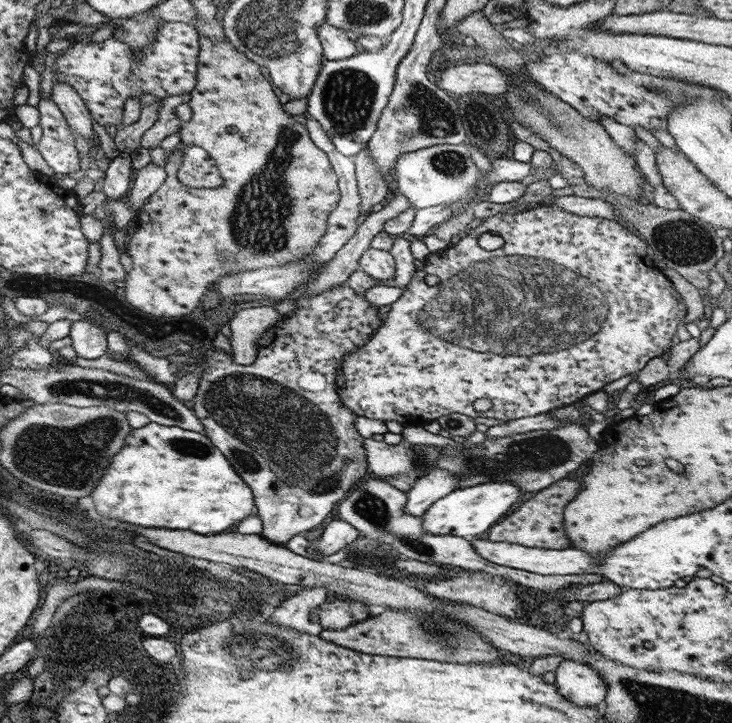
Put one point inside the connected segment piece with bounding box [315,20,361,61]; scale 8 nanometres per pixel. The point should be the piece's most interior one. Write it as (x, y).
(336, 45)

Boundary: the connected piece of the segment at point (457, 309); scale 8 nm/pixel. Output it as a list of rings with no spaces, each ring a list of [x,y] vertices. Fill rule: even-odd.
[[[542,205],[540,208],[512,214],[500,212],[484,219],[478,227],[471,228],[468,234],[463,234],[458,243],[445,245],[440,251],[431,252],[424,260],[424,268],[415,273],[412,283],[403,290],[402,297],[390,306],[386,320],[382,321],[382,325],[377,328],[368,343],[342,357],[337,386],[340,403],[356,417],[363,416],[384,422],[392,420],[402,422],[406,427],[423,427],[440,416],[453,413],[461,413],[474,419],[486,417],[506,422],[538,416],[569,405],[574,406],[587,395],[603,390],[604,386],[613,380],[639,373],[647,362],[661,357],[664,350],[672,346],[677,328],[687,315],[680,293],[647,255],[648,247],[638,234],[630,232],[617,218],[576,216],[558,206]],[[484,232],[502,236],[504,245],[493,251],[480,247],[478,238]],[[480,398],[488,398],[492,403],[492,408],[487,412],[476,412],[474,409],[474,402]]]

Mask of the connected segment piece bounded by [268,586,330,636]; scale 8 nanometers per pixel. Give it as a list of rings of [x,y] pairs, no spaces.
[[[305,586],[282,602],[282,606],[276,608],[274,614],[270,614],[272,618],[268,622],[318,636],[323,628],[320,624],[310,621],[310,614],[322,605],[328,596],[330,592],[326,587]]]

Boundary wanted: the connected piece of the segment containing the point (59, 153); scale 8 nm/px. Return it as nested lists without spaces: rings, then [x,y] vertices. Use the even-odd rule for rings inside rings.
[[[52,98],[40,100],[37,106],[42,128],[40,142],[35,145],[48,166],[60,174],[72,174],[82,168],[80,152],[76,146],[74,132]]]

